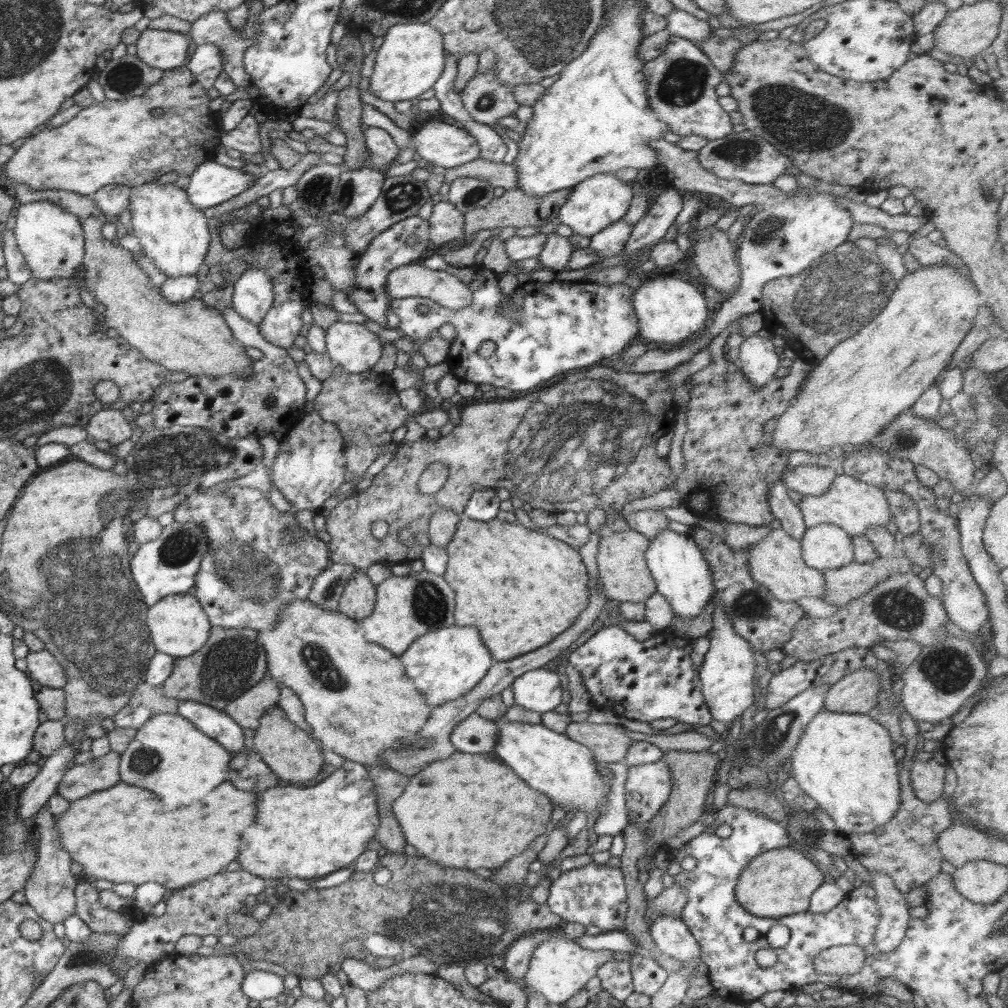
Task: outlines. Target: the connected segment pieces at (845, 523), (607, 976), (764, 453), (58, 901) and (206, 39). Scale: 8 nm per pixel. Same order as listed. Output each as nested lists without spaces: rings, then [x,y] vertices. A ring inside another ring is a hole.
[[[843,473],[835,475],[830,488],[820,496],[803,495],[799,507],[807,528],[814,528],[818,524],[832,524],[842,528],[852,538],[862,536],[870,526],[885,527],[888,521],[892,521],[887,504],[884,489]]]
[[[629,961],[605,962],[598,967],[596,978],[601,980],[600,988],[609,992],[615,1000],[625,1002],[634,993]]]
[[[759,311],[744,315],[739,324],[734,321],[709,343],[711,363],[691,376],[688,430],[681,445],[686,462],[681,475],[673,477],[671,487],[682,496],[682,505],[701,518],[770,526],[774,516],[768,504],[768,488],[780,482],[790,453],[774,446],[775,426],[801,390],[812,364],[797,357],[787,376],[772,377],[763,387],[755,387],[726,355],[728,335],[738,328],[742,337],[752,336],[764,328],[764,317]]]
[[[48,804],[40,809],[36,814],[35,821],[32,821],[34,832],[36,833],[37,861],[35,869],[30,875],[29,881],[25,884],[24,896],[26,903],[30,905],[38,916],[50,921],[53,925],[63,922],[65,918],[75,914],[75,886],[77,876],[70,871],[73,858],[63,849],[59,832],[56,828],[56,817],[50,813]]]
[[[213,10],[200,15],[191,23],[189,39],[196,45],[214,44],[222,51],[224,73],[232,79],[238,89],[246,90],[251,86],[251,79],[243,68],[243,57],[252,40],[240,38],[237,29],[233,29],[226,20],[224,11]]]

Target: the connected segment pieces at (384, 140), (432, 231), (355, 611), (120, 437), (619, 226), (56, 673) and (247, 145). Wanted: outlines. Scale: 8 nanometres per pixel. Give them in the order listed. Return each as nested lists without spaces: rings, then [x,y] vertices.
[[[376,126],[364,127],[363,133],[365,134],[365,143],[371,152],[369,158],[372,161],[372,166],[368,168],[380,172],[387,179],[384,169],[386,165],[396,162],[396,158],[400,153],[398,145],[395,144],[390,133],[383,128]]]
[[[447,200],[436,202],[433,206],[429,222],[429,240],[440,245],[465,237],[463,232],[463,220],[465,213],[460,212],[452,203]]]
[[[365,572],[356,573],[346,584],[339,601],[338,611],[354,620],[362,620],[374,610],[376,586]]]
[[[104,408],[89,418],[85,426],[92,441],[106,440],[118,445],[132,436],[132,427],[122,415],[122,410]]]
[[[622,218],[608,225],[603,231],[590,237],[590,248],[602,258],[622,254],[623,246],[630,238],[633,224]]]
[[[46,648],[40,652],[30,651],[25,659],[28,663],[28,672],[36,682],[50,688],[64,688],[67,681],[64,668]]]
[[[247,115],[236,128],[221,135],[219,141],[228,149],[234,148],[244,154],[258,154],[262,144],[258,128],[257,118]]]

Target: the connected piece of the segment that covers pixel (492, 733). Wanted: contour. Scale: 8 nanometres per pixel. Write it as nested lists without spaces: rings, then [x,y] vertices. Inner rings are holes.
[[[474,712],[454,725],[449,741],[460,752],[493,754],[498,735],[496,722],[482,718]]]

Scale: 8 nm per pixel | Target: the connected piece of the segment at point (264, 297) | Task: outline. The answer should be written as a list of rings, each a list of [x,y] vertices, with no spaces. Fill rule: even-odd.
[[[246,269],[234,283],[233,309],[254,326],[260,327],[274,304],[274,291],[262,269]]]

